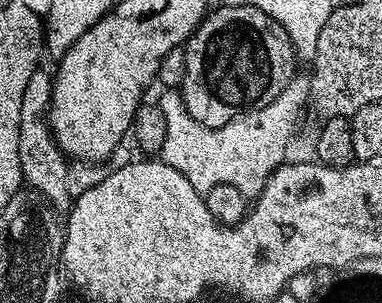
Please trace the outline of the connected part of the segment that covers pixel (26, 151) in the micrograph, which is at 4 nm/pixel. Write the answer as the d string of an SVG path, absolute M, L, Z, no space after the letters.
M32 72L26 89L22 91L21 118L18 119L18 159L21 160L21 175L27 188L43 195L50 202L51 208L60 211L69 204L68 167L64 153L52 137L48 126L48 108L52 105L51 72Z

